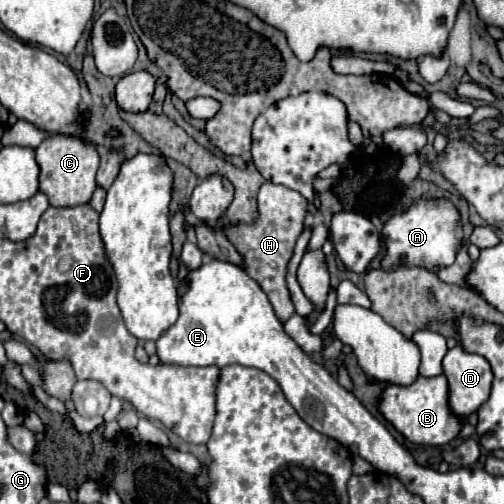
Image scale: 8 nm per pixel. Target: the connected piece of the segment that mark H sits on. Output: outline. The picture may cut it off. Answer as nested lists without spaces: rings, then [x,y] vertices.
[[[265,181],[259,189],[259,219],[253,225],[225,227],[227,239],[243,257],[243,267],[247,275],[255,279],[259,287],[265,291],[265,295],[269,297],[281,321],[287,321],[295,313],[295,307],[289,299],[289,289],[285,283],[285,271],[287,271],[287,261],[291,259],[295,241],[303,231],[305,215],[307,215],[307,201],[297,191]]]

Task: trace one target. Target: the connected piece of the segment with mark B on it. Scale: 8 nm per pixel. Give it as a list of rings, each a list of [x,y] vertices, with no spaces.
[[[445,375],[437,377],[417,377],[415,383],[407,387],[387,385],[381,391],[377,401],[381,415],[411,443],[417,445],[447,445],[457,437],[463,421],[449,411],[447,403],[447,379]]]

